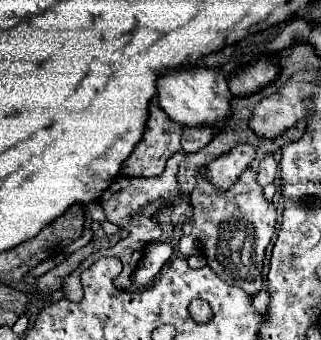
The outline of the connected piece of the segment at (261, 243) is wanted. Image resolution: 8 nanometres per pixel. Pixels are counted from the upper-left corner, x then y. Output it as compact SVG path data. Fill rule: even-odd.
M202 166L196 172L196 188L190 194L192 206L194 206L194 214L192 220L184 224L184 234L196 236L202 242L202 252L206 256L208 266L222 278L226 280L226 284L238 286L242 290L246 290L250 296L260 292L262 288L262 260L264 260L264 252L274 236L274 226L276 226L276 206L264 198L264 190L256 180L256 172L252 168L246 168L240 178L230 186L230 190L222 192L216 190L214 184L208 180L206 176L206 166Z

